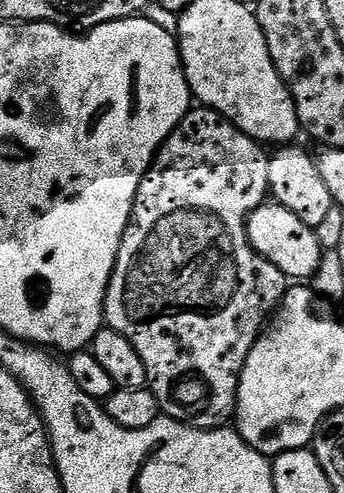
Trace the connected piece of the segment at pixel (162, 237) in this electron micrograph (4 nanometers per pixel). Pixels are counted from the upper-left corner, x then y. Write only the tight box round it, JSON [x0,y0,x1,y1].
[105,106,287,428]

